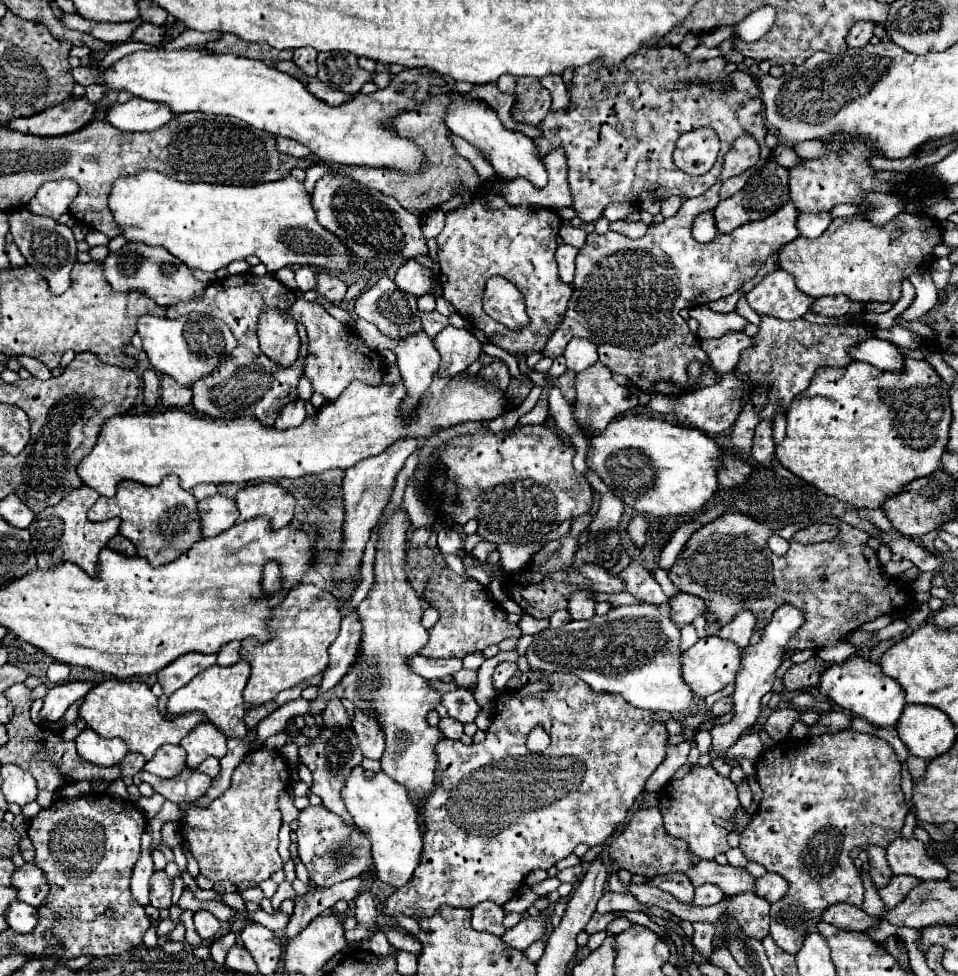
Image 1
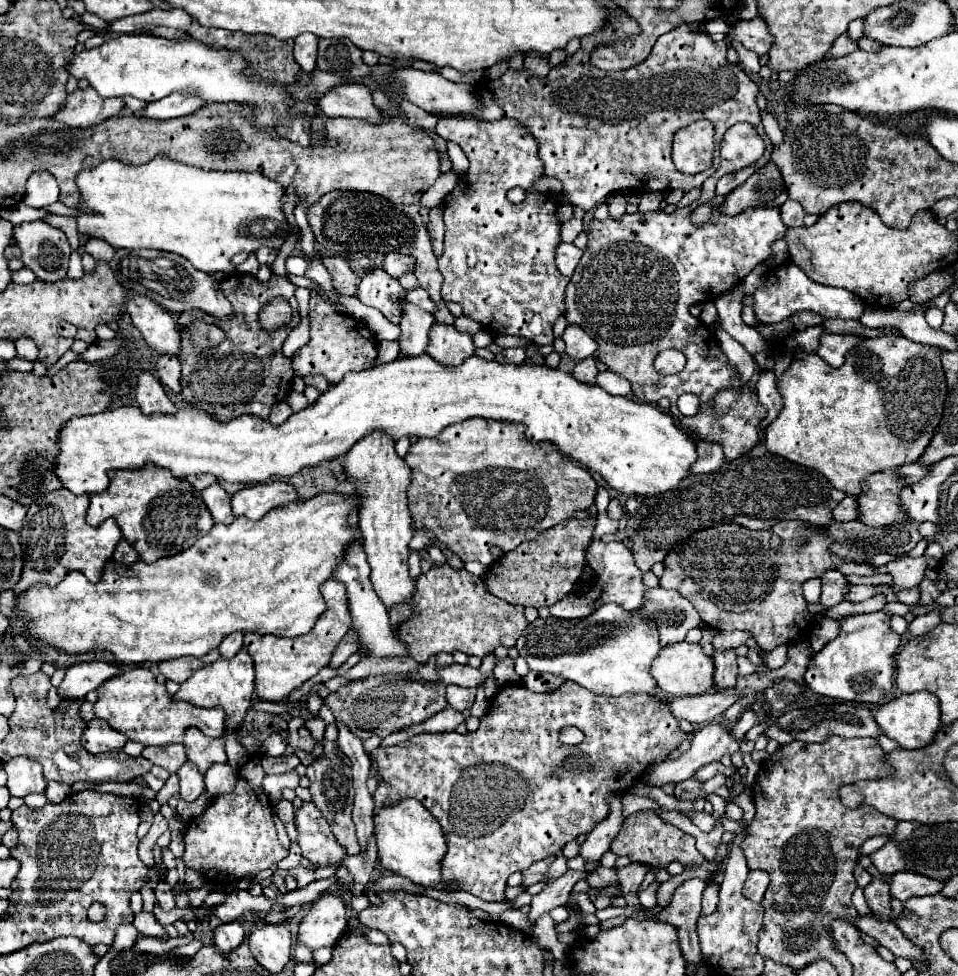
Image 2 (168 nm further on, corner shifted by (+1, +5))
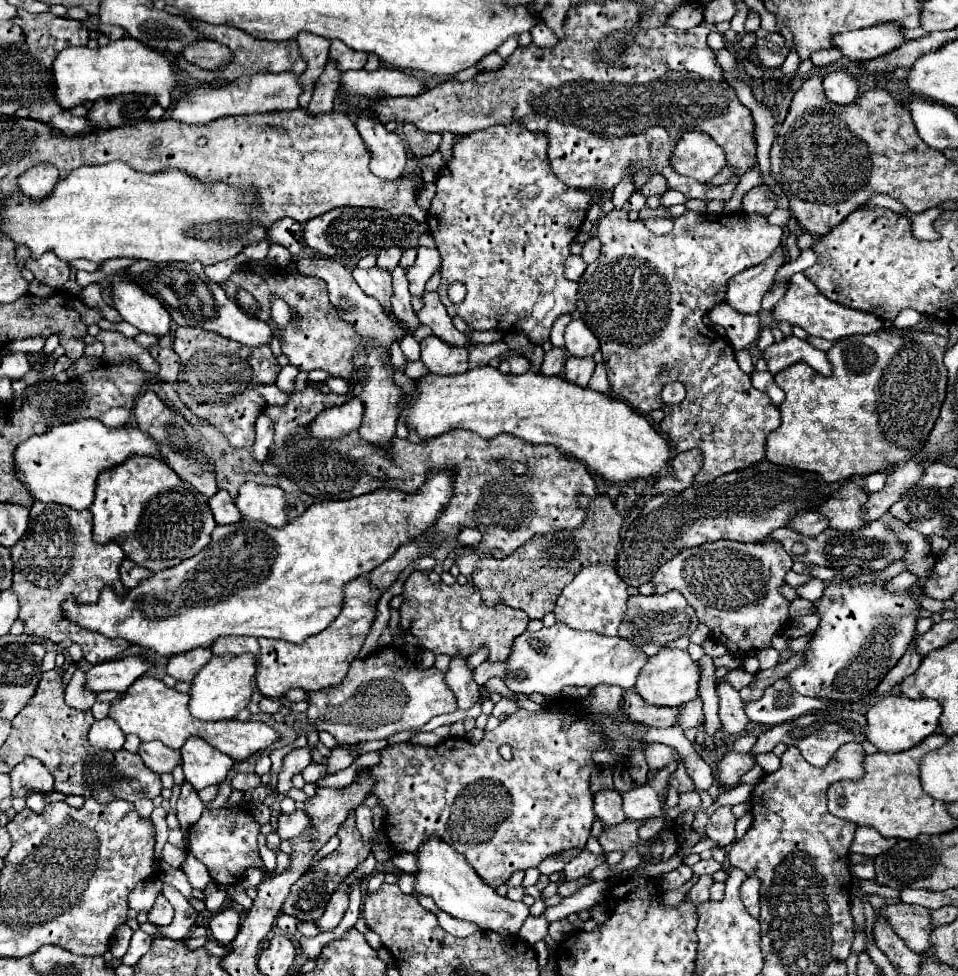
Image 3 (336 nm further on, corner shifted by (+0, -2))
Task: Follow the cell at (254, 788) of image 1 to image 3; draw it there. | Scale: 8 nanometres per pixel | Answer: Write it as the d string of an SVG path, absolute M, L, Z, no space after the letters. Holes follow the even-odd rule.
M204 808L200 820L190 826L190 848L188 852L196 856L202 864L206 864L212 880L222 886L232 886L238 884L244 876L244 872L254 866L262 864L260 852L258 852L258 834L260 834L260 824L252 818L248 812L238 812L230 814L224 808Z

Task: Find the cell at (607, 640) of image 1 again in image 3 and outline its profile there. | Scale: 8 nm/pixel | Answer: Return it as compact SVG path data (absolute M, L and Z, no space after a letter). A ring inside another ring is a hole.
M556 622L554 626L542 628L540 632L524 632L512 642L512 650L504 660L504 682L512 692L524 696L538 692L546 698L558 696L564 686L594 688L598 684L616 684L620 688L634 688L640 668L646 664L646 660L648 656L640 648L628 644L624 638L608 638L596 632L578 632L566 624Z

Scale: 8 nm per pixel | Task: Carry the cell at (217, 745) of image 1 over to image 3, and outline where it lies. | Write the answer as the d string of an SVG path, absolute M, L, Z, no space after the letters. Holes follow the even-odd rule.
M188 738L180 752L186 782L190 782L196 792L210 784L224 782L230 768L234 766L234 760L230 756L210 746L202 738Z

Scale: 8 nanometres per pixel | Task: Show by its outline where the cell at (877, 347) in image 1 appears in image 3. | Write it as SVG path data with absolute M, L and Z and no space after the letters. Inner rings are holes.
M790 334L782 342L776 342L776 344L768 346L762 352L762 356L768 364L770 374L776 374L776 372L788 368L790 364L802 362L802 360L808 362L812 368L816 368L816 372L820 372L820 374L828 376L828 372L832 372L832 366L826 358L826 352L812 348L806 340L800 340L794 334Z

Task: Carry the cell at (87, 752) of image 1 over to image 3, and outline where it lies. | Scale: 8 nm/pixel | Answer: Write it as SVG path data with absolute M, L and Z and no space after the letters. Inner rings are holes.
M112 718L94 722L88 736L90 736L90 744L96 744L108 750L120 750L120 746L124 746L124 740L126 740L124 732L118 728L118 724L114 724Z

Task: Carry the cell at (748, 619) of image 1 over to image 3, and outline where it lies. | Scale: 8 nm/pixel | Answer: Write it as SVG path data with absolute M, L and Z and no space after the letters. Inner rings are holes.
M720 682L718 696L720 696L720 712L718 714L720 714L722 730L726 730L730 736L744 732L748 718L744 716L744 708L742 708L742 700L740 700L738 690L730 688L730 684Z

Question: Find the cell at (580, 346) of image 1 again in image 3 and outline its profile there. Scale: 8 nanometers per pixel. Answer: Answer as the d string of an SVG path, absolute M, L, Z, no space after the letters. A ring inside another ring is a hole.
M572 320L566 326L566 350L570 356L592 356L600 344L584 320Z

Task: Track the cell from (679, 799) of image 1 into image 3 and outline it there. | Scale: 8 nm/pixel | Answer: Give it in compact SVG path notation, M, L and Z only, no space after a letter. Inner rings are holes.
M730 752L720 760L718 770L716 770L716 780L724 786L740 784L740 776L746 774L754 764L756 764L756 754L752 754L752 752L746 752L746 754Z

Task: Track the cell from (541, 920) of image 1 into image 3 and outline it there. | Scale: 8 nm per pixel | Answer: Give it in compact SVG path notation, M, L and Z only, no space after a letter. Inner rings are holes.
M584 848L584 850L580 850L580 854L574 860L570 860L566 864L566 868L564 868L566 880L576 880L576 878L588 874L590 870L594 870L602 862L606 862L606 854L594 854L588 848Z

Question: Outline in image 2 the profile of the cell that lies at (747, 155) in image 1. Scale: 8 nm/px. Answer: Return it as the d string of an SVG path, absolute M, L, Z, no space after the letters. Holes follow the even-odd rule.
M737 123L721 141L719 169L707 183L703 183L701 197L691 207L675 209L671 215L663 211L637 211L633 215L623 215L621 221L609 217L605 221L593 219L587 229L589 243L565 295L567 325L579 325L597 341L601 349L599 353L607 355L607 361L601 363L605 363L613 373L625 377L633 385L633 393L639 401L655 403L661 397L667 397L671 401L673 417L693 435L699 435L699 439L723 445L729 461L745 455L759 441L763 407L759 405L757 395L751 395L745 385L743 397L735 403L731 413L715 417L715 413L707 409L711 393L739 385L739 379L723 357L715 335L711 335L707 325L689 313L689 305L703 303L711 297L715 301L741 283L763 259L767 259L769 245L775 239L783 239L787 227L781 221L779 207L749 209L739 217L721 217L721 213L715 211L711 217L713 221L703 227L691 225L689 209L713 199L719 177L753 165L761 159L763 151L765 145L755 127L749 123ZM665 349L679 349L685 353L687 365L683 371L661 375L653 369L657 353ZM683 393L695 393L699 397L701 407L697 415L685 417L679 413L677 399Z

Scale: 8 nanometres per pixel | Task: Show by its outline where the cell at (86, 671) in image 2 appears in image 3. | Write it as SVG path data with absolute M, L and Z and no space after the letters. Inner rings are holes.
M128 656L112 662L102 662L86 672L86 686L94 692L126 692L128 686L134 684L134 680L138 680L142 674L146 674L148 668L152 668L152 664L154 662L146 656Z

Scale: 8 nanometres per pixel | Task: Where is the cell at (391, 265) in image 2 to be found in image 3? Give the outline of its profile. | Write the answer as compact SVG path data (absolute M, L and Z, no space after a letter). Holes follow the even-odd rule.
M392 246L392 248L382 248L378 252L378 266L382 270L392 270L398 262L400 262L400 256L402 256L402 250Z

